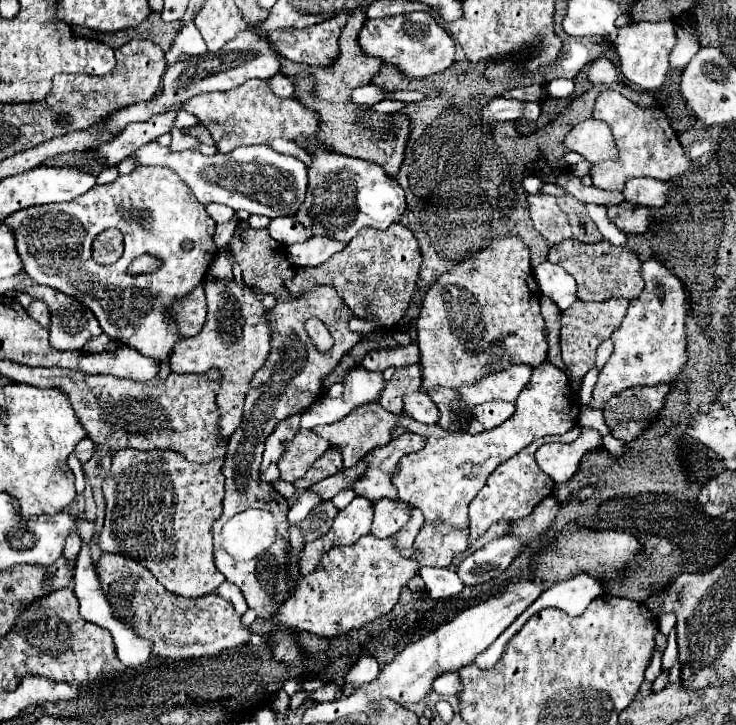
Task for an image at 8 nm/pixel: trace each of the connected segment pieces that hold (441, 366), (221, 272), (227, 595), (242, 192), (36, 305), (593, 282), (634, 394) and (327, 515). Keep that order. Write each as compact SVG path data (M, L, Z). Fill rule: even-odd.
M517 235L495 239L489 247L477 251L463 263L453 265L449 271L439 275L439 279L427 291L421 313L417 319L417 345L421 351L423 365L423 391L429 387L451 387L479 383L489 373L503 371L515 363L525 363L537 367L547 359L545 323L539 313L537 283L533 279L533 267L529 261L529 249Z
M217 253L217 257L213 259L209 271L207 271L207 277L205 281L221 281L221 283L227 283L227 281L233 281L233 263L227 259L225 253Z
M223 583L219 589L217 589L217 595L219 597L223 597L223 599L227 599L229 603L233 603L233 607L235 607L235 611L241 611L241 613L245 613L247 611L247 601L245 601L245 597L243 597L243 593L241 593L241 589L239 587L235 587L233 583Z
M157 141L145 143L135 149L131 155L137 167L169 167L175 171L199 203L223 203L231 209L247 211L251 215L265 217L291 217L297 213L305 199L307 191L307 165L295 157L273 151L269 145L251 145L237 147L229 155L201 155L199 151L179 151L173 153L169 147L159 145Z
M33 301L27 307L27 313L41 325L41 327L49 327L49 309L43 301Z
M567 239L549 249L547 261L561 265L573 275L573 279L577 281L577 297L581 301L607 301L615 297L637 299L645 285L641 277L641 261L637 259L637 255L629 247L615 247L609 241L581 243Z
M659 383L629 387L621 391L621 395L609 399L609 403L603 407L603 417L611 435L621 441L637 439L657 417L657 411L663 407L667 393L669 385Z
M321 501L317 507L313 507L313 513L307 515L307 519L301 523L303 531L305 531L305 541L313 541L319 539L321 535L325 535L337 515L337 507L331 501Z

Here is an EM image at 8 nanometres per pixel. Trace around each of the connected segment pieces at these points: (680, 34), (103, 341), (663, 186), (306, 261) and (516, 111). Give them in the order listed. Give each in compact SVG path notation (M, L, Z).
M689 23L675 25L675 31L677 31L677 45L669 57L669 63L673 69L681 71L691 61L691 57L699 51L699 33Z
M99 335L97 339L93 339L93 341L89 341L87 345L85 345L85 351L89 351L89 353L101 353L105 347L107 347L107 343L109 343L109 335Z
M627 179L623 197L629 203L635 205L647 205L647 207L663 207L667 193L673 187L659 179Z
M311 237L305 243L287 247L287 257L293 267L314 267L325 263L331 255L339 253L345 245L329 237Z
M493 99L489 101L481 111L479 111L479 119L487 125L493 123L501 123L501 121L515 121L521 119L521 111L523 111L523 101L517 99Z

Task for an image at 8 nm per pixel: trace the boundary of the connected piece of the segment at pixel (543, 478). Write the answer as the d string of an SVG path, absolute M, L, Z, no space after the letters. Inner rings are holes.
M575 425L573 429L569 429L565 435L549 435L549 437L541 437L535 439L531 445L527 445L519 455L515 455L513 459L509 459L509 463L499 465L493 473L491 479L487 479L485 487L481 493L477 493L477 497L471 501L469 507L469 521L471 521L471 533L469 533L469 543L473 543L477 537L481 537L491 523L497 521L515 521L521 517L527 517L541 499L545 499L547 495L553 493L555 485L553 479L549 475L545 475L537 461L535 461L535 451L543 445L543 443L551 443L551 441L561 441L561 443L571 443L579 437L581 429Z

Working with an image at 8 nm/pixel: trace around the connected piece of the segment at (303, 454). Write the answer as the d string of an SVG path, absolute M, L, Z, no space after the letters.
M301 429L297 437L289 443L285 453L279 459L279 471L283 481L297 481L301 479L307 469L329 449L329 443L321 437L317 437L309 429Z

